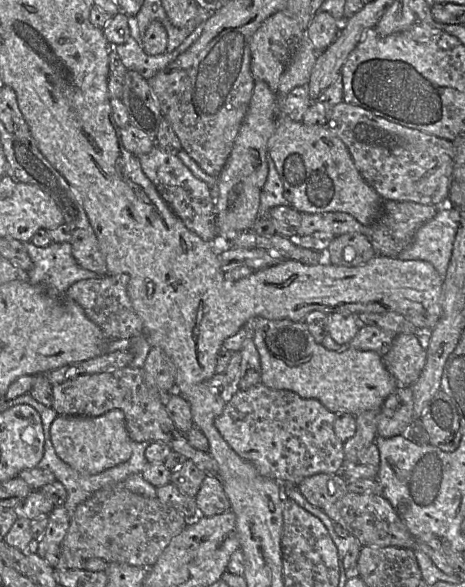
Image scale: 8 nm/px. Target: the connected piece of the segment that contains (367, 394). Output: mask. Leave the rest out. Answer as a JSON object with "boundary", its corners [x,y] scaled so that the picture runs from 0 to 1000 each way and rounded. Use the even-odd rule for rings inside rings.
{"boundary":[[[551,540],[538,549],[538,555],[559,612],[559,651],[576,661],[622,664],[656,680],[682,680],[718,705],[746,702],[768,709],[783,700],[819,697],[828,681],[858,656],[832,630],[817,603],[753,589],[731,598],[708,596],[675,579],[654,547]]]}

